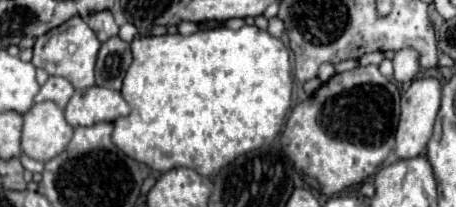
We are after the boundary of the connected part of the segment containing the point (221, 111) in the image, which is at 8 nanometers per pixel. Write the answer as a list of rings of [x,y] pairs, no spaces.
[[[241,26],[239,30],[231,30],[231,28],[213,28],[213,30],[205,30],[205,32],[195,32],[189,36],[181,36],[181,34],[163,34],[163,36],[149,36],[149,38],[135,38],[131,42],[133,48],[133,64],[127,70],[127,76],[123,78],[123,88],[121,94],[127,100],[127,104],[131,106],[131,114],[125,118],[115,120],[115,132],[113,132],[113,144],[117,148],[121,148],[123,152],[127,152],[127,156],[131,156],[133,160],[139,160],[143,164],[147,164],[149,168],[157,170],[157,172],[167,172],[171,168],[195,168],[195,172],[199,172],[201,176],[215,176],[223,166],[231,164],[231,160],[235,160],[237,156],[241,156],[243,152],[251,152],[255,148],[261,148],[267,142],[273,142],[277,138],[277,134],[281,132],[285,114],[291,106],[291,62],[289,62],[289,52],[285,48],[285,44],[271,36],[265,30],[259,30],[257,26]]]

